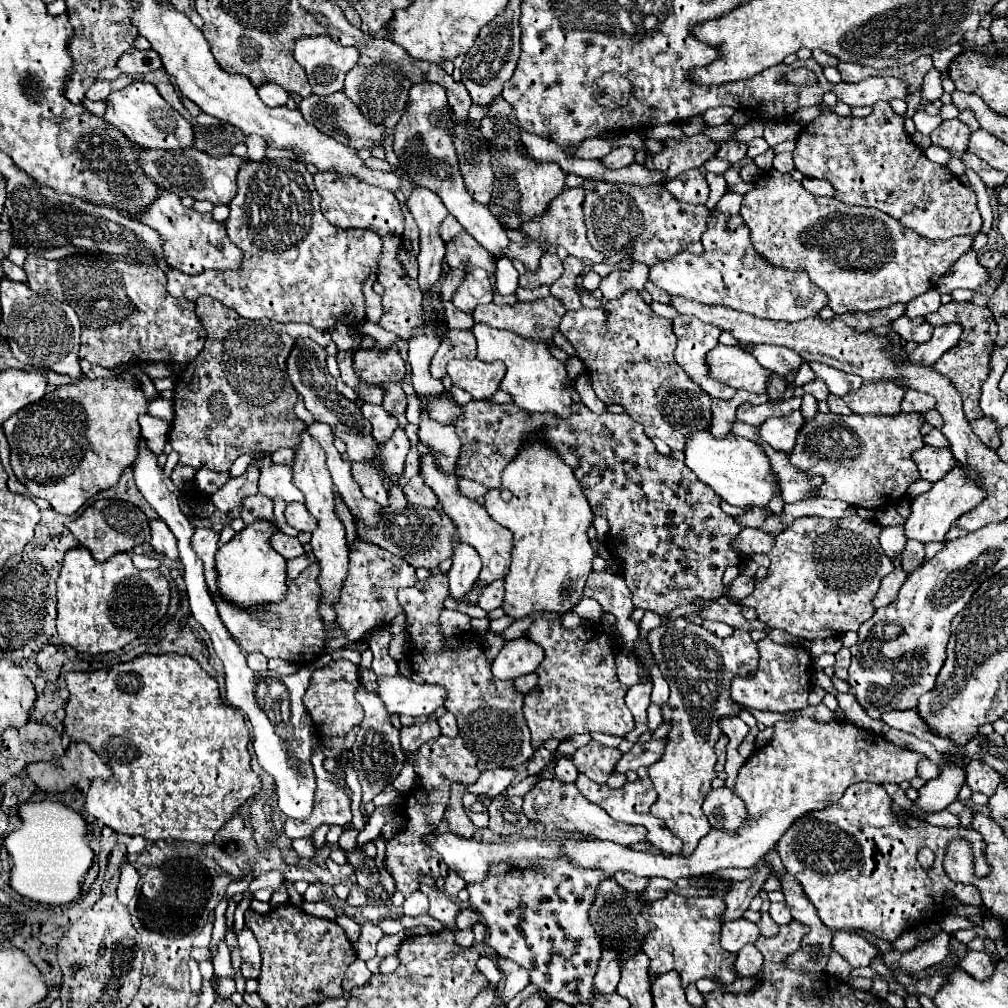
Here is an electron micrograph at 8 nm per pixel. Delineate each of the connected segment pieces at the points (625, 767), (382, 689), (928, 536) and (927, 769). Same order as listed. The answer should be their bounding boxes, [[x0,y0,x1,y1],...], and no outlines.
[[615,738,665,772],[379,676,445,716],[905,466,985,542],[919,758,939,782]]

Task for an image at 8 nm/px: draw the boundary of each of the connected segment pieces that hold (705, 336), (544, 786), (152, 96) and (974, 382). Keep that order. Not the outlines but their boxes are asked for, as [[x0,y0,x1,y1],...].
[[673,316,735,400],[523,780,645,846],[103,82,193,150],[925,302,997,420]]

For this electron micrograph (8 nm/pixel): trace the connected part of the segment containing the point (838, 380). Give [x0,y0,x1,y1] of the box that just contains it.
[815,362,863,398]

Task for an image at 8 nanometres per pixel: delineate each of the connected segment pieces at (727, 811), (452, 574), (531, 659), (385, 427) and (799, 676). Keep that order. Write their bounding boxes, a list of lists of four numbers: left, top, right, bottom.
[[703,786,745,832],[447,542,481,602],[491,638,543,680],[361,404,397,444],[731,638,811,712]]

